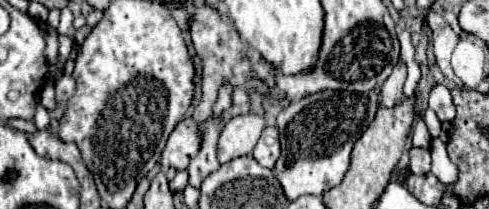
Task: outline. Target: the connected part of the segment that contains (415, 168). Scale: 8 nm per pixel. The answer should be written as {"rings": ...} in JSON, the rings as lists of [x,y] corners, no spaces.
{"rings":[[[410,149],[410,171],[414,175],[428,175],[430,173],[430,151],[428,149]]]}

